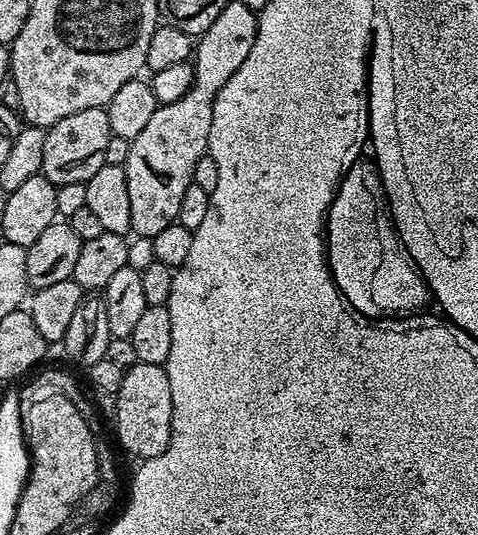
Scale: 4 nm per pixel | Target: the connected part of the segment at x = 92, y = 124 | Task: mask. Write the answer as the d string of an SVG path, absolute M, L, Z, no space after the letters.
M105 107L86 108L48 127L42 150L41 173L54 186L88 181L107 163L113 133Z

